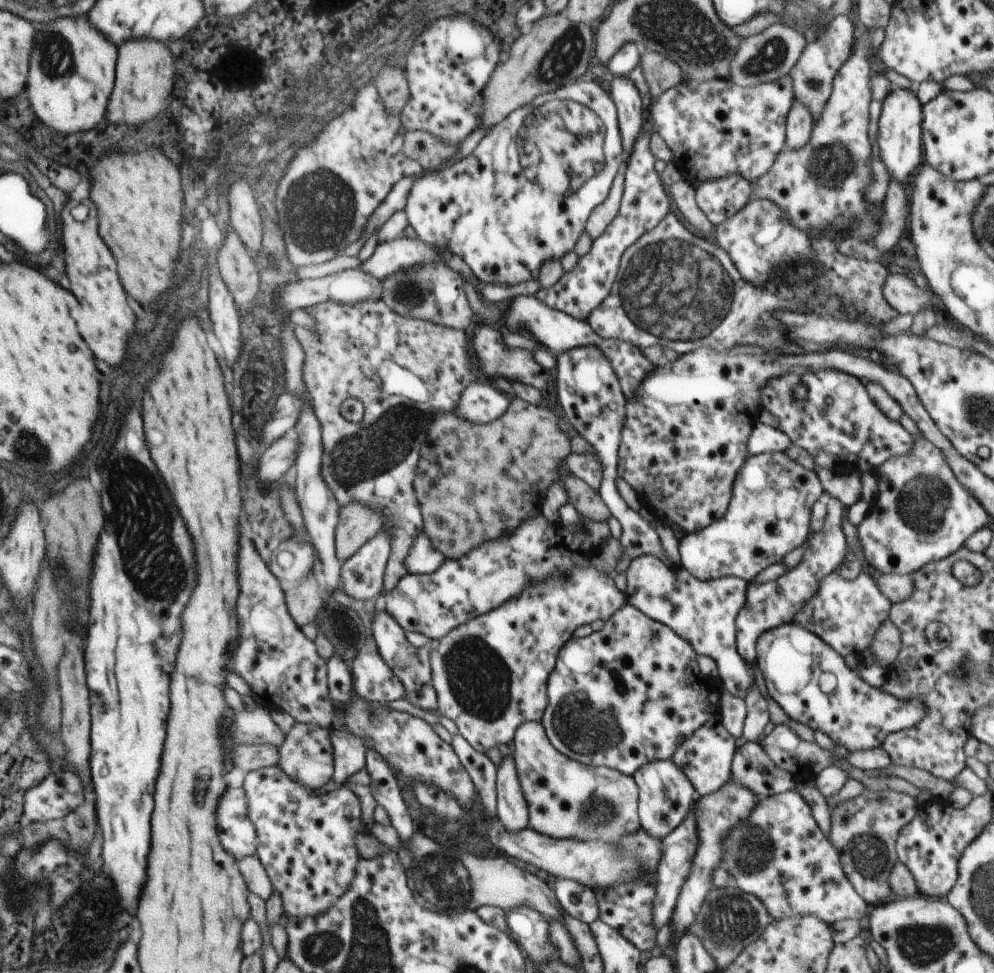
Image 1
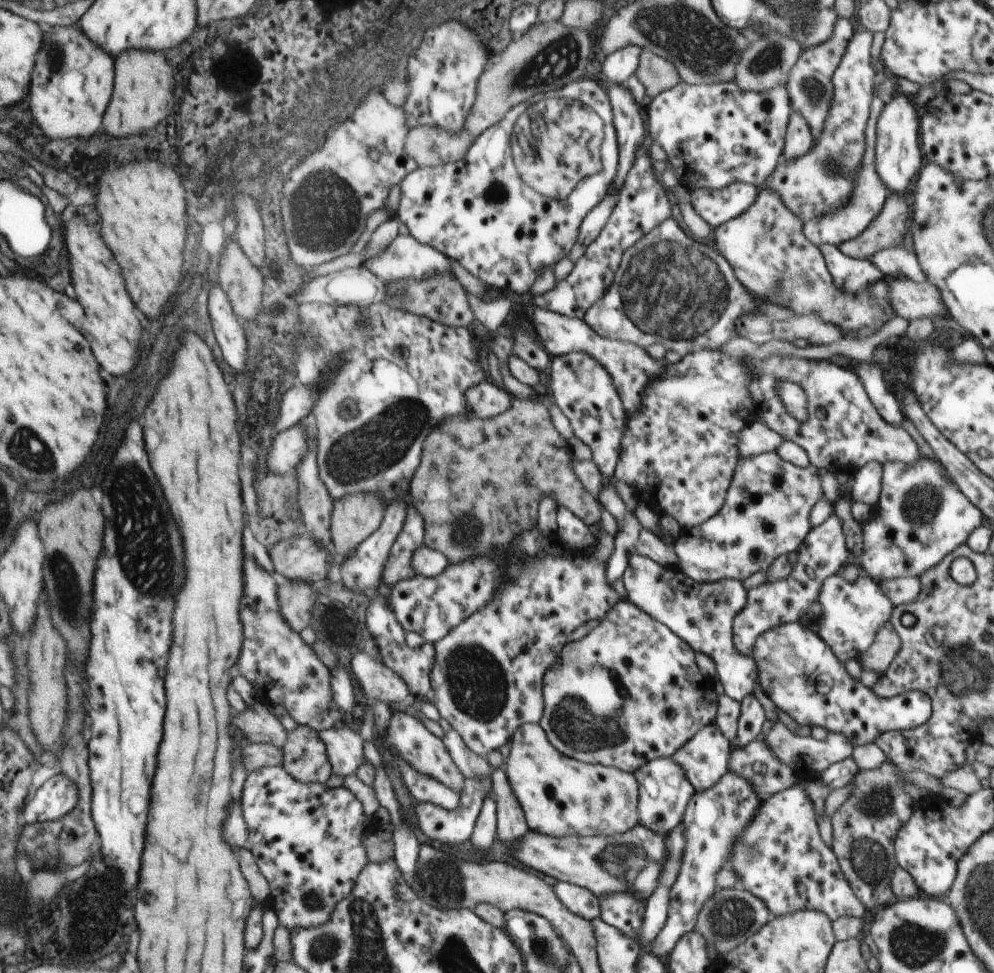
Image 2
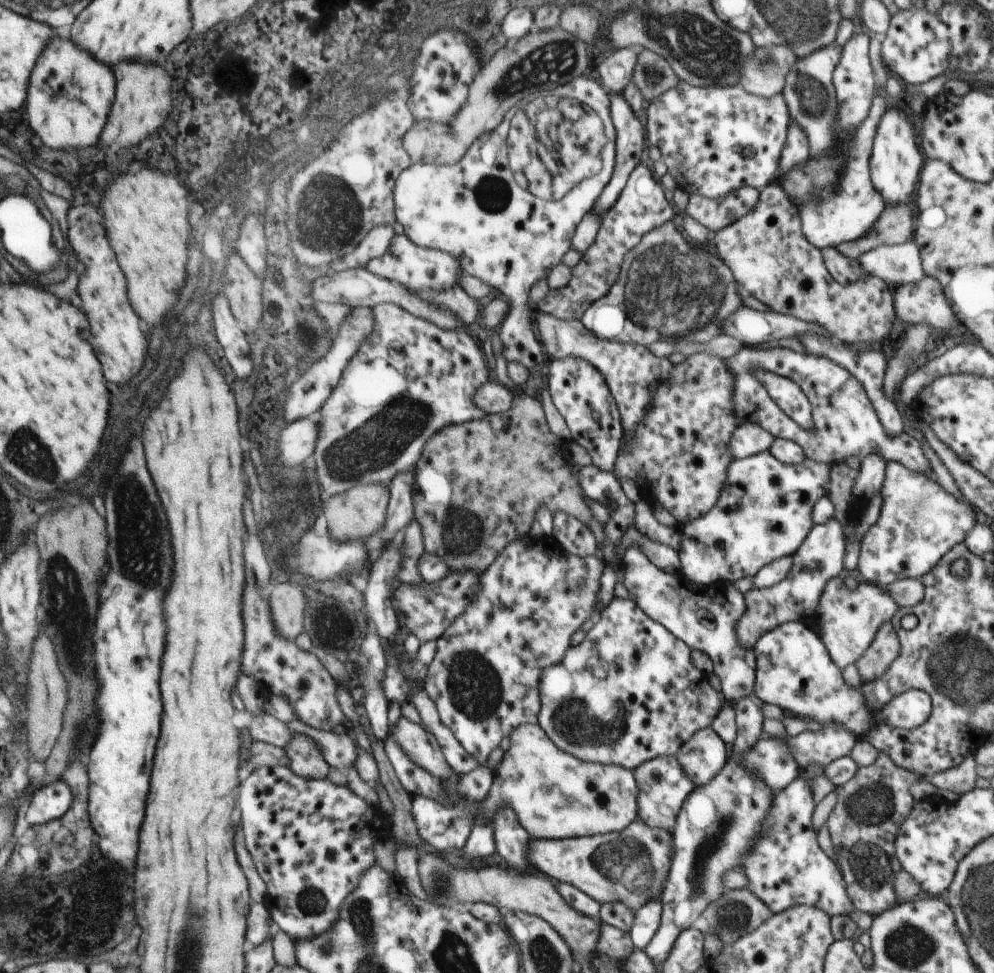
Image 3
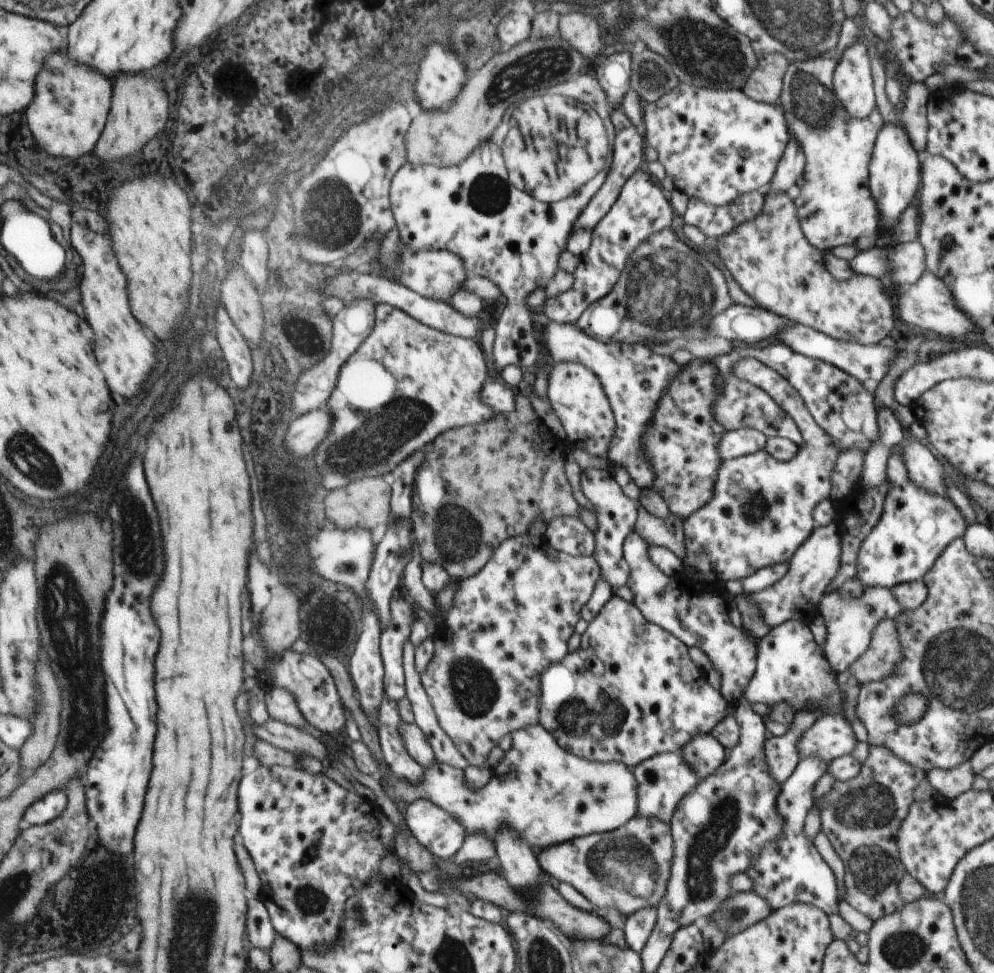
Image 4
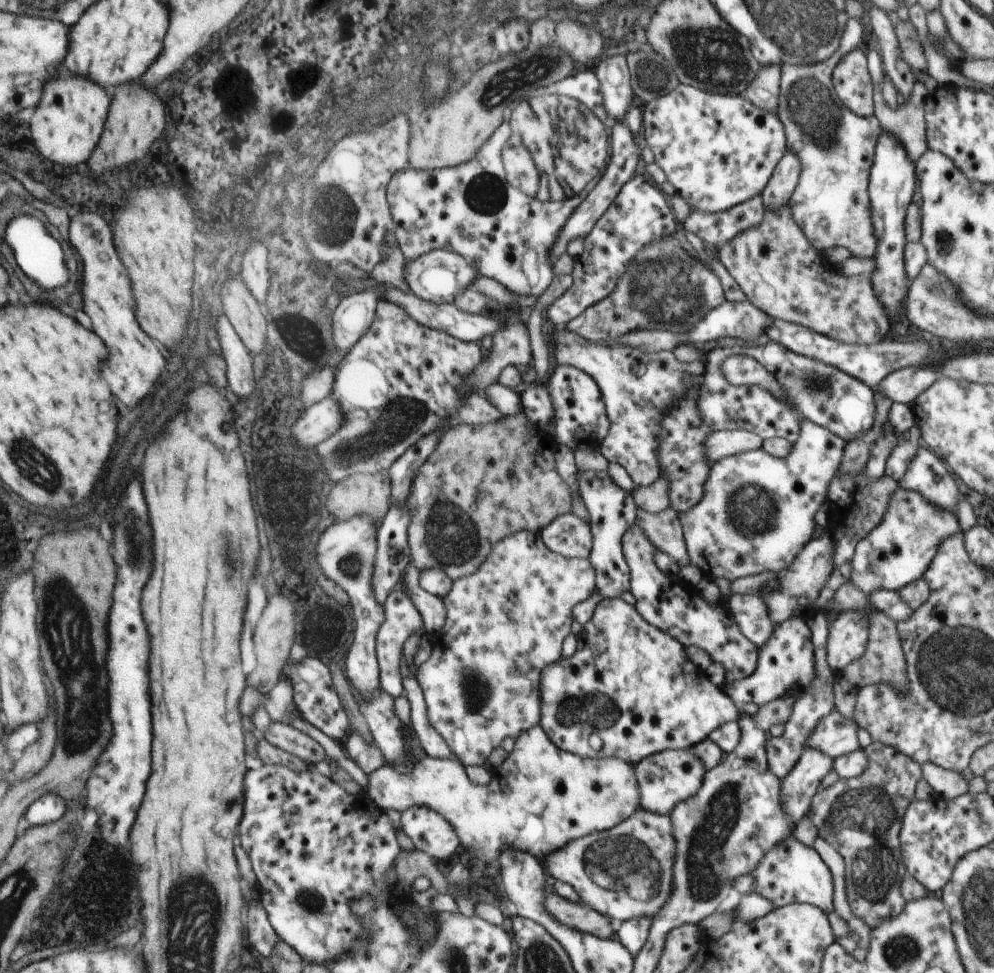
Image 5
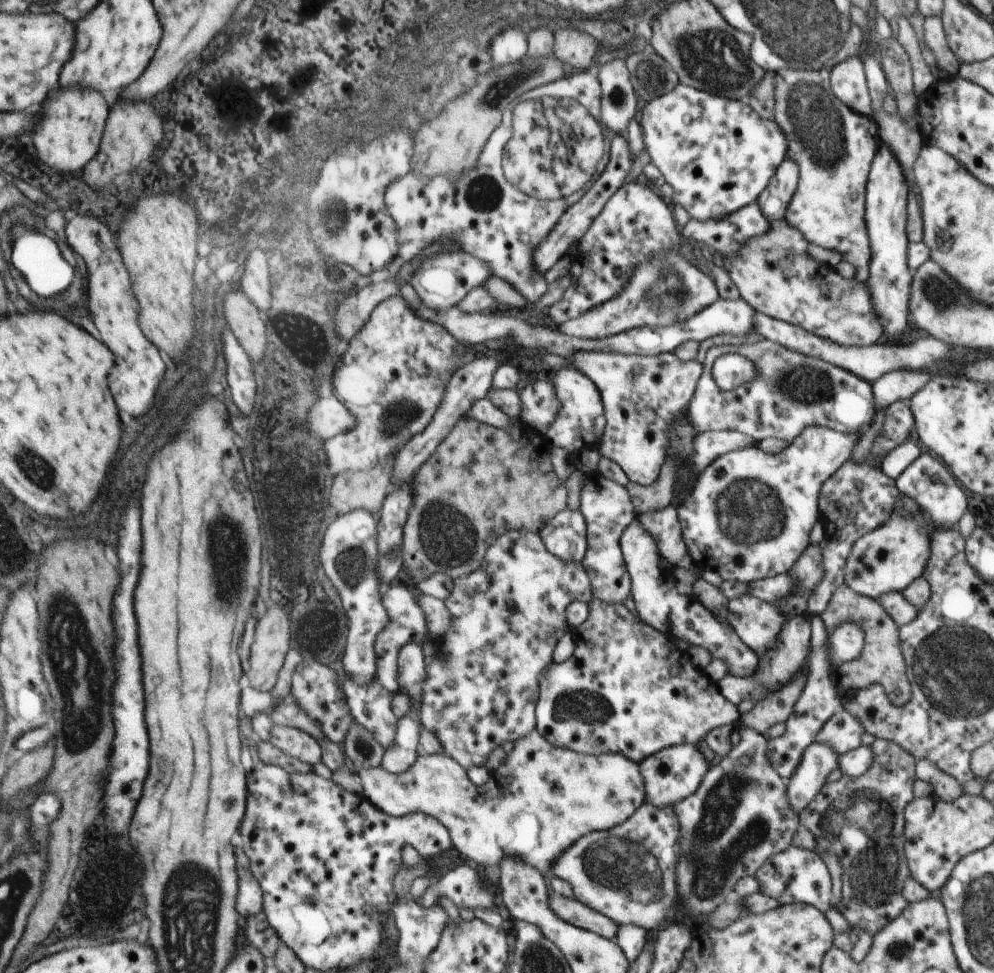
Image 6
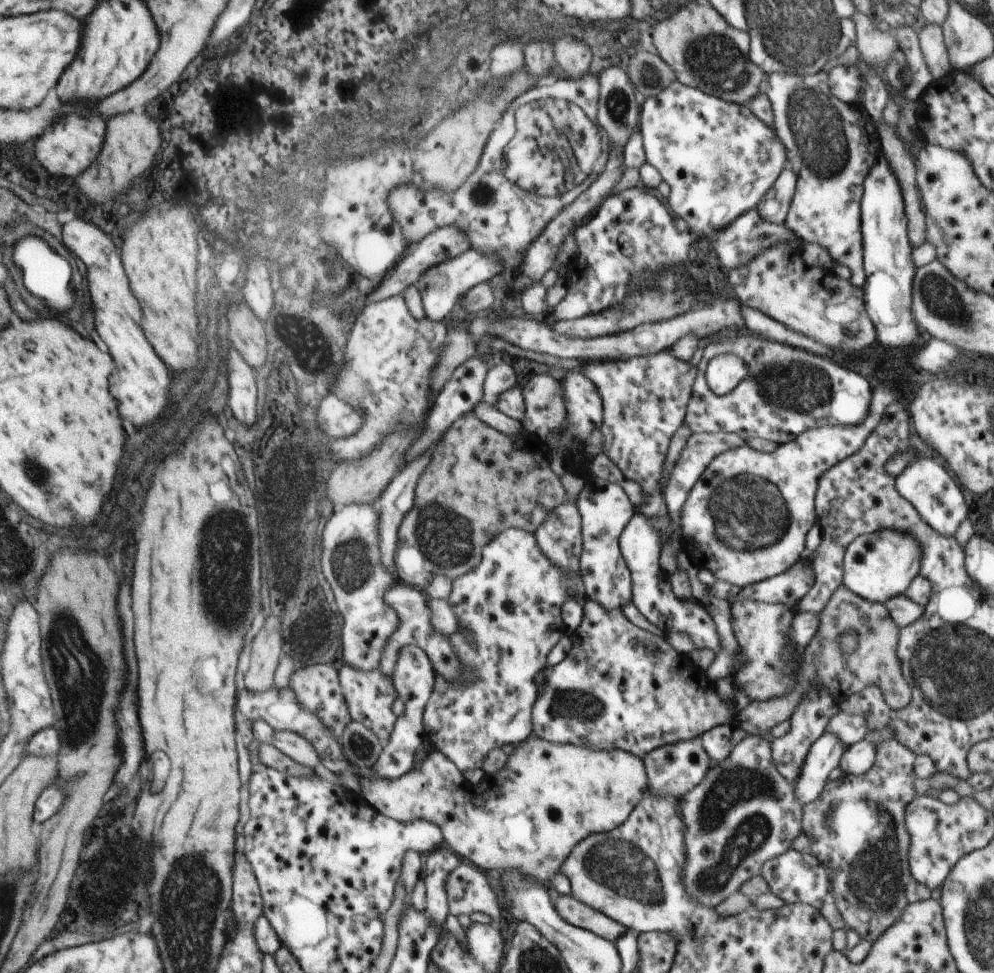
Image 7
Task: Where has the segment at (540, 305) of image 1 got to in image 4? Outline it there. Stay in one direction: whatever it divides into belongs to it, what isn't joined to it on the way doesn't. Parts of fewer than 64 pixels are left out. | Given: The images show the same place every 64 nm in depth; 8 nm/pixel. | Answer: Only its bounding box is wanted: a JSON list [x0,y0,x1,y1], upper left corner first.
[540,320,682,490]

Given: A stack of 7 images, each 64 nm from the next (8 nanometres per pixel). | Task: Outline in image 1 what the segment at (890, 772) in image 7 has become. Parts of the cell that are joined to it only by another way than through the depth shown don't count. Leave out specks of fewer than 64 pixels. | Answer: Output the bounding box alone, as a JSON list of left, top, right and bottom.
[829,790,918,908]

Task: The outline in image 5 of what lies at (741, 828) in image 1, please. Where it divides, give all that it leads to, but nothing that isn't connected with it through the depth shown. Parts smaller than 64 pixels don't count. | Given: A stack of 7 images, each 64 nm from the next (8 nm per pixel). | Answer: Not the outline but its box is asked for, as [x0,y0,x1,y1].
[750,748,836,915]

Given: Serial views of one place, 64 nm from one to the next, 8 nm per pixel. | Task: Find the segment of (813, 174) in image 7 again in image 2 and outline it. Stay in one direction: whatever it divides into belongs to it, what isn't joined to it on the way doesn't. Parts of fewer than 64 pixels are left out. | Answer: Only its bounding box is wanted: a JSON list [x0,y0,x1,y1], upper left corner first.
[787,18,889,246]

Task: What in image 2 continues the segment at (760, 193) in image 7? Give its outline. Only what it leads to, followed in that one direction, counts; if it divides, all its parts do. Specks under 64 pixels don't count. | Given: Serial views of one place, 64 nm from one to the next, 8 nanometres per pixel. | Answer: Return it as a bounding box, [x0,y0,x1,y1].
[647,80,792,190]

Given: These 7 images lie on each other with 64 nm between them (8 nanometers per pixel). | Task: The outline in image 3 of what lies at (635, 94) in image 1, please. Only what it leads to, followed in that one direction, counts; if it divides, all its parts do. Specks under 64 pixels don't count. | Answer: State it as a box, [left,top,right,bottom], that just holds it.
[593,94,645,214]

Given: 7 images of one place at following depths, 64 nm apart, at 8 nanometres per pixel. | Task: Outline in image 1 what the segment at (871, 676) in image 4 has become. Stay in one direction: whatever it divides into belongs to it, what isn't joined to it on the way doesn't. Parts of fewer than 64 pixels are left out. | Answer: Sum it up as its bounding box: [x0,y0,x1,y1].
[869,618,902,668]

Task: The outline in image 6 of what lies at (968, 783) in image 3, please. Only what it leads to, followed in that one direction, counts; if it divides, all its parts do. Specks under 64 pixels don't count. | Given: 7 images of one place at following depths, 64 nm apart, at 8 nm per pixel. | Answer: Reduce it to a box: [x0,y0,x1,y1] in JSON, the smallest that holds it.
[916,759,964,802]

